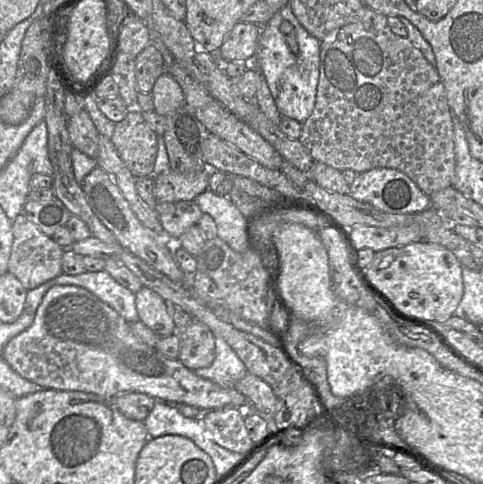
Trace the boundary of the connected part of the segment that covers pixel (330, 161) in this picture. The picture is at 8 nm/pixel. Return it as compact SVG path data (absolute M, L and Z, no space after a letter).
M364 7L362 19L347 24L328 34L320 44L320 73L317 85L316 103L312 114L302 123L300 143L309 151L314 161L321 162L337 170L351 169L361 173L373 168L394 168L405 173L428 196L438 190L452 185L455 173L455 133L452 110L444 84L435 66L431 65L422 52L416 48L408 37L401 37L390 29L387 16Z

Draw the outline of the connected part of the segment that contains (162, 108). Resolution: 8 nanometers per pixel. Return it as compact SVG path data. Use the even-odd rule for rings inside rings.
M168 73L161 74L151 91L154 100L154 111L162 116L173 114L185 104L181 86Z

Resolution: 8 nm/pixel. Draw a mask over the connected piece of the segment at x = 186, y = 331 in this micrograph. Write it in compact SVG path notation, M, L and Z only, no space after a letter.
M192 321L184 329L177 329L180 338L179 361L194 371L209 367L215 359L215 335L204 324Z

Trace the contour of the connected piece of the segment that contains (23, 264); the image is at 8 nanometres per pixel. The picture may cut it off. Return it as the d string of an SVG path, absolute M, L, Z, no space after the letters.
M19 214L12 220L13 242L8 261L8 272L14 275L26 290L34 289L41 284L62 274L62 256L64 248L52 237L45 235L26 216Z

